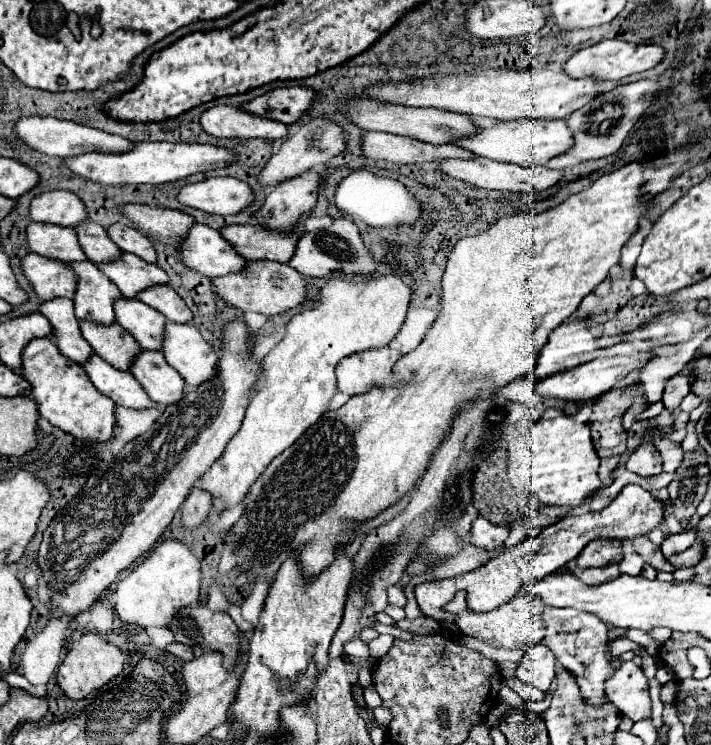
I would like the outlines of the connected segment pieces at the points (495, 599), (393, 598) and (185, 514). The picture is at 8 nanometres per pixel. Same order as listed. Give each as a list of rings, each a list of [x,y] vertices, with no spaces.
[[[627,484],[617,498],[603,508],[601,512],[587,512],[581,516],[567,516],[557,522],[557,526],[545,528],[537,538],[523,540],[521,544],[513,548],[505,548],[495,560],[489,560],[487,566],[477,568],[475,572],[467,572],[463,576],[447,578],[447,580],[433,580],[433,582],[423,582],[415,586],[415,596],[419,610],[423,616],[429,616],[441,624],[447,622],[447,630],[457,632],[455,616],[449,612],[443,612],[443,606],[453,600],[453,596],[459,590],[465,590],[469,596],[469,608],[471,612],[487,612],[499,608],[499,604],[505,604],[519,592],[519,586],[525,584],[527,580],[541,580],[543,576],[549,576],[555,572],[559,566],[575,558],[591,540],[595,538],[619,538],[619,540],[633,540],[639,536],[649,534],[659,522],[663,522],[663,512],[665,506],[657,498],[653,498],[651,492],[643,490],[637,484]]]
[[[391,586],[387,592],[389,592],[389,604],[395,604],[395,606],[405,608],[407,598],[405,598],[405,594],[403,594],[403,588],[401,588],[401,586]]]
[[[195,486],[191,490],[191,494],[187,496],[183,508],[181,508],[181,524],[183,528],[189,528],[189,530],[195,530],[199,528],[205,518],[209,516],[211,512],[211,494],[203,492],[199,486]]]

